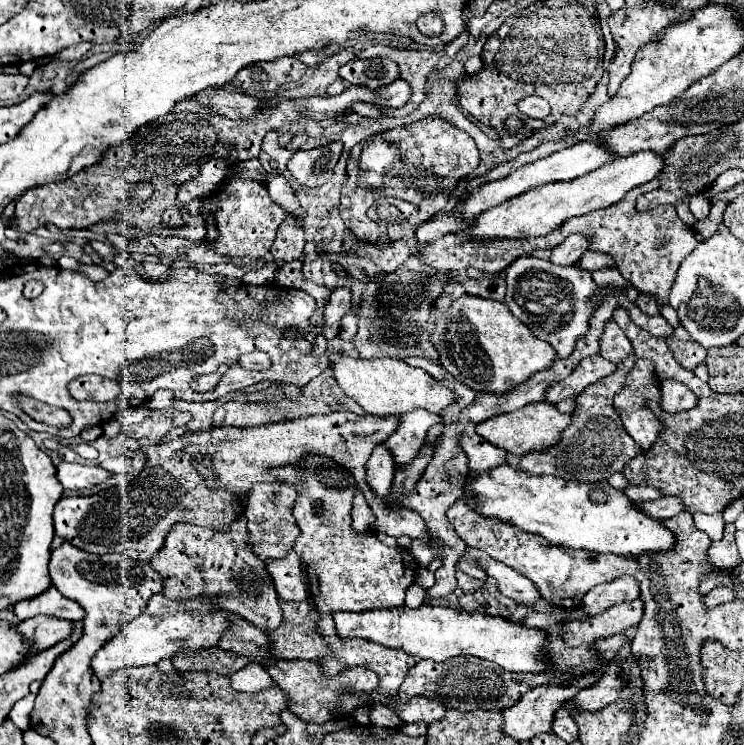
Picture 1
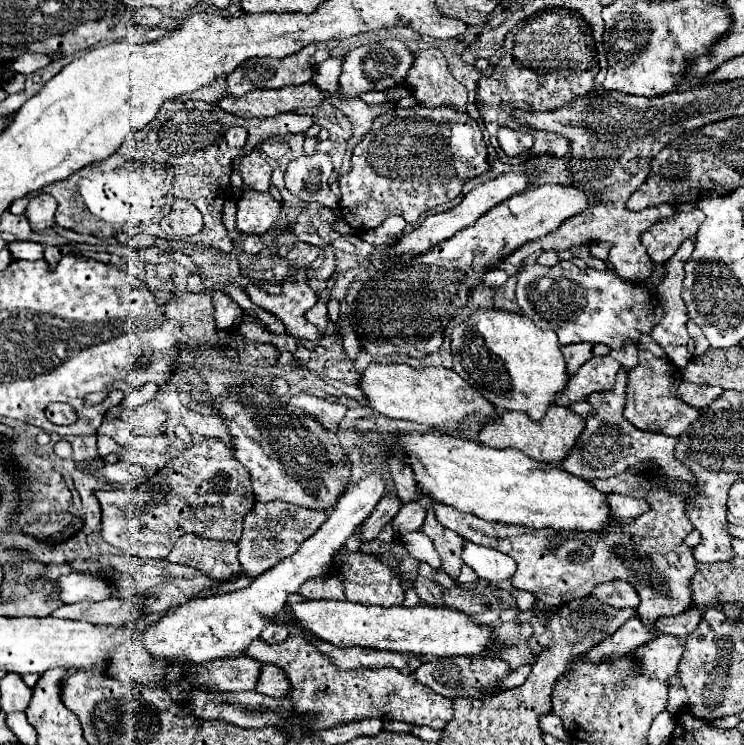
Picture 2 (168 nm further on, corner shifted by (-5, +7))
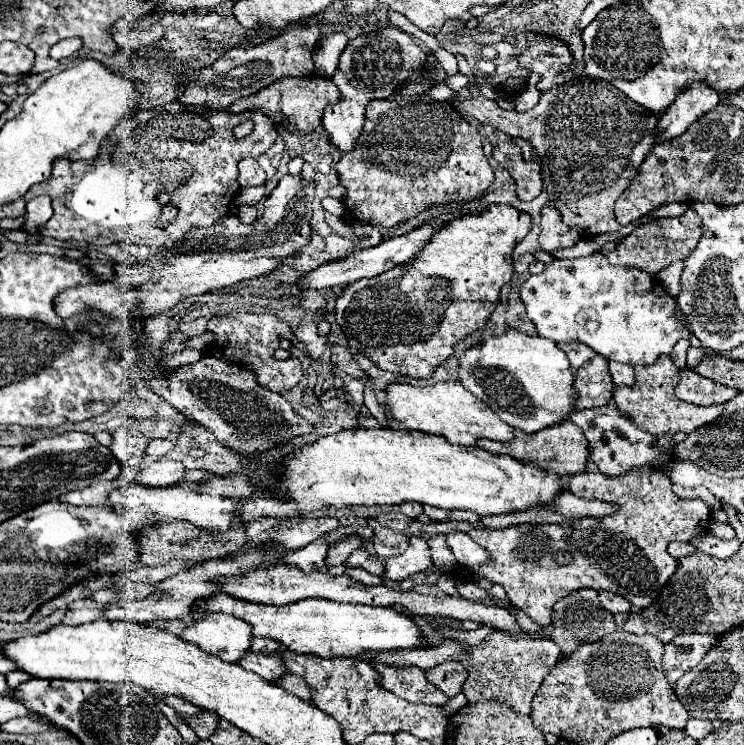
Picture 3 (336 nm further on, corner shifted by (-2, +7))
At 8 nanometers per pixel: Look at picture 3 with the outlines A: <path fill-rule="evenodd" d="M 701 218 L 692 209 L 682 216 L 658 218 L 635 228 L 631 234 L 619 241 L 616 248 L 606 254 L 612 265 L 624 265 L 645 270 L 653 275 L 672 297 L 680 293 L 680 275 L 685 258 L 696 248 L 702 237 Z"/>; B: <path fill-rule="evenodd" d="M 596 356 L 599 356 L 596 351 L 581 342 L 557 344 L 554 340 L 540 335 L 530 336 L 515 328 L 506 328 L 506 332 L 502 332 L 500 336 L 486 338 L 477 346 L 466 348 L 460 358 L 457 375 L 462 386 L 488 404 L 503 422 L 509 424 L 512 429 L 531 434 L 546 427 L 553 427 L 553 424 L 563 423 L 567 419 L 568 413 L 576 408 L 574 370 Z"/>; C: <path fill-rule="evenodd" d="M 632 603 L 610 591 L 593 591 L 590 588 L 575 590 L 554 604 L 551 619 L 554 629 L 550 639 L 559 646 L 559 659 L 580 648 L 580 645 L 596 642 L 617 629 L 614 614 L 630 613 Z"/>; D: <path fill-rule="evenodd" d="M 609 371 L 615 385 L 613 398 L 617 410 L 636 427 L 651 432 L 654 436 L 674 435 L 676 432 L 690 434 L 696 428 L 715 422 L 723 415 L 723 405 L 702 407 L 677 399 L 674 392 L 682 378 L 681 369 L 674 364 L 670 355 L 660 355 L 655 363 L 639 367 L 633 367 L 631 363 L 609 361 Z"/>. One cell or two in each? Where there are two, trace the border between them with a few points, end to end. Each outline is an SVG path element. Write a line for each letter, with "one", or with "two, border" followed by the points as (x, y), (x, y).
A: two, border (684, 259), (674, 261), (653, 275)
B: two, border (558, 344), (565, 353), (573, 370)
C: two, border (598, 591), (597, 595), (600, 604), (613, 615)
D: two, border (635, 367), (634, 382), (630, 386), (615, 387)

